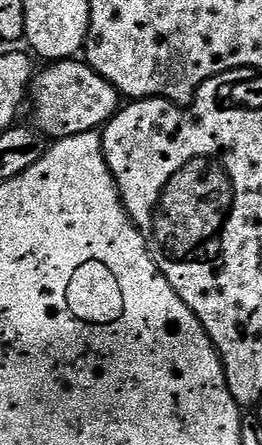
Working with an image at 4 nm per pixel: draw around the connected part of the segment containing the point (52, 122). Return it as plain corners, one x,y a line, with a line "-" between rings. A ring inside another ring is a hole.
80,59
54,61
35,74
30,86
30,101
36,104
35,128
49,139
73,137
103,130
108,120
122,108
120,92
98,71

